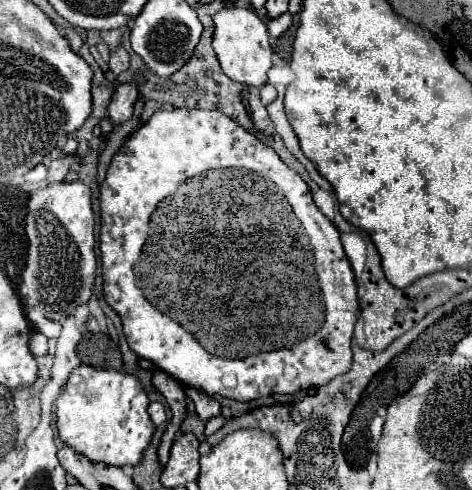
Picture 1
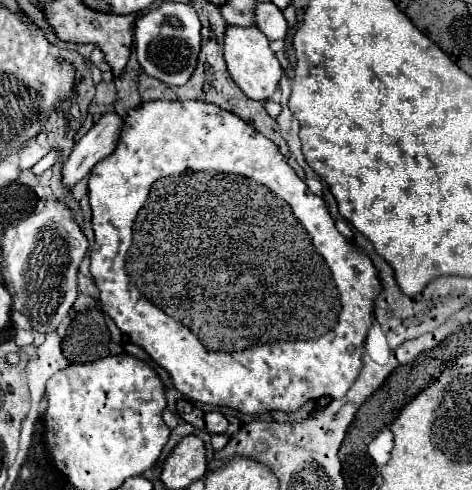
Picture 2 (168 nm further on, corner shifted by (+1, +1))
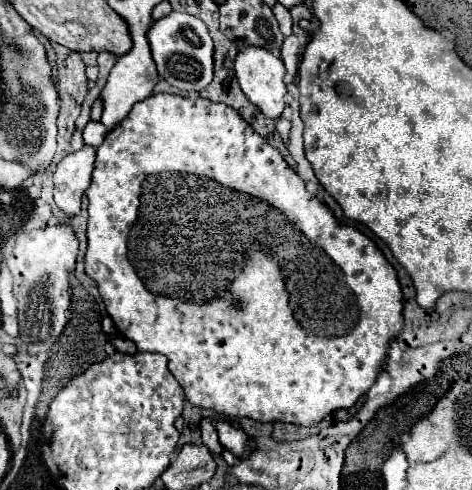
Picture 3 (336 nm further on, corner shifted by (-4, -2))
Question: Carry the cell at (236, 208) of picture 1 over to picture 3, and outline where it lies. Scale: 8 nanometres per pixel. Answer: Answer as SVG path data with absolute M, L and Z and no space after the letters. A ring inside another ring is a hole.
M169 93L151 95L145 101L135 103L131 113L113 131L109 131L105 141L97 147L93 181L87 187L85 195L89 199L89 225L87 225L89 245L85 253L85 273L97 281L99 293L117 331L127 339L131 339L139 351L165 355L169 359L169 371L183 387L185 399L191 401L193 405L213 409L227 417L249 417L261 423L283 421L283 423L297 423L297 425L313 425L335 409L353 407L357 399L365 395L367 389L373 385L379 369L383 367L389 341L395 339L397 333L401 331L403 295L401 295L395 269L387 263L383 253L369 237L365 237L361 231L353 227L335 223L331 209L307 191L305 183L287 165L281 153L275 147L271 147L265 139L261 139L233 107L205 101L205 99L169 95ZM251 249L255 251L263 249L267 255L273 257L273 261L279 263L279 269L285 279L285 289L289 293L289 303L287 303L287 293L281 285L281 273L277 271L277 265L273 265L269 257L249 257ZM181 297L193 297L195 305L185 305Z

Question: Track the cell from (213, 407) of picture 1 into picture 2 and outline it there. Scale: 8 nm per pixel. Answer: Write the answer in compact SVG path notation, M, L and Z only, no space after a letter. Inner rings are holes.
M208 412L204 420L206 420L206 430L210 434L226 434L228 420L220 412Z

